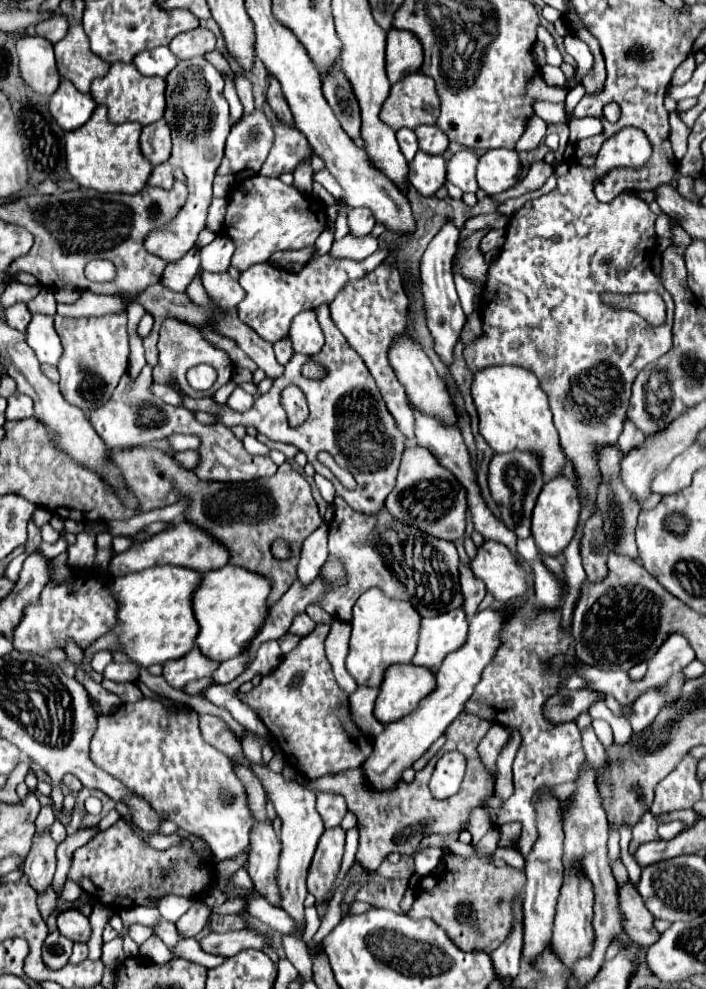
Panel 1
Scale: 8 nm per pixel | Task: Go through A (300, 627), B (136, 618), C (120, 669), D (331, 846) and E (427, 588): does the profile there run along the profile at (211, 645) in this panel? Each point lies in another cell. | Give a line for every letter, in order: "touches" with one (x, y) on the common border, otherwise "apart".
A: apart
B: touches (193, 611)
C: apart
D: apart
E: touches (260, 628)

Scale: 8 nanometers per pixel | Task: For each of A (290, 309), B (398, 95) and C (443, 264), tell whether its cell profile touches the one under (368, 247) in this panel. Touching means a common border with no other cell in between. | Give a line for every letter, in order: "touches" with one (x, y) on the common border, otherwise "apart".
A: touches (350, 258)
B: apart
C: apart

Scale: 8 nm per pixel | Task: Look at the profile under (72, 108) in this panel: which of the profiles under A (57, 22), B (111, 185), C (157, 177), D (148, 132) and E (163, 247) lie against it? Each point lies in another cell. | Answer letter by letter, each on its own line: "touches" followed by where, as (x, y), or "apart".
A: apart
B: touches (84, 122)
C: apart
D: apart
E: apart

